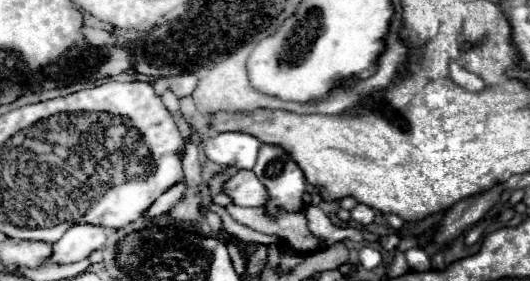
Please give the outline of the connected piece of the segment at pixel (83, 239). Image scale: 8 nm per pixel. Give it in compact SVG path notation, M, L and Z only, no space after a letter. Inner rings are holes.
M77 223L71 225L65 235L51 245L51 255L47 263L65 265L65 263L77 263L85 257L89 257L95 249L101 249L107 241L109 231L101 225L89 225L89 223Z

